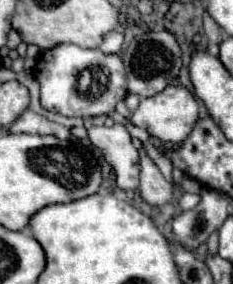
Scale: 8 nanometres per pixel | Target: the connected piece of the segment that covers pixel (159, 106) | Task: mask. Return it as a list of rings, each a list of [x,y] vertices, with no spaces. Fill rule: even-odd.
[[[180,84],[168,86],[160,94],[144,98],[138,110],[132,114],[132,124],[144,128],[150,136],[156,136],[162,142],[176,142],[176,144],[180,144],[192,132],[192,126],[196,120],[198,120],[198,102],[194,94]]]

